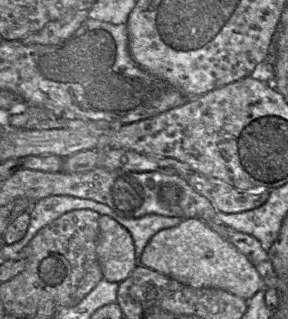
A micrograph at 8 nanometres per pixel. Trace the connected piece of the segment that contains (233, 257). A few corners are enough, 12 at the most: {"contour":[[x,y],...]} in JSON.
{"contour":[[199,218],[156,233],[138,264],[245,301],[265,288]]}

